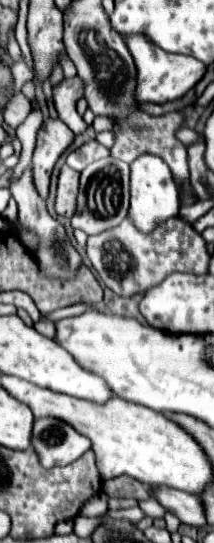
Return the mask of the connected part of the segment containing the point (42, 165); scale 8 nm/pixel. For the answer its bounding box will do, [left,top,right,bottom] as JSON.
[32,118,74,196]

